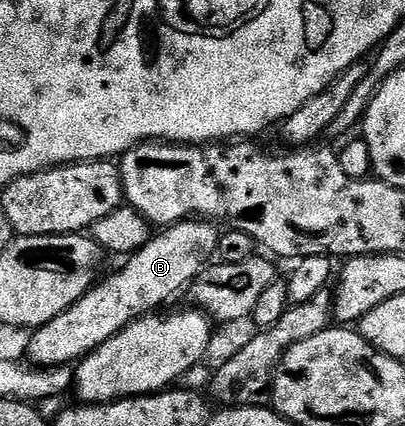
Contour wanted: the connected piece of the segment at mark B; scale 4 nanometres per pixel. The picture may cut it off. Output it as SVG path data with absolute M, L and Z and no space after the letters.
M191 218L163 227L159 236L151 235L148 246L129 257L119 272L103 284L95 283L64 314L33 333L26 352L29 363L42 370L73 365L129 324L157 313L161 309L158 307L168 303L177 292L185 293L211 263L210 255L218 252L220 232L214 228L217 227L209 220Z

